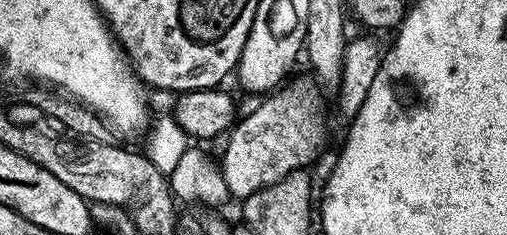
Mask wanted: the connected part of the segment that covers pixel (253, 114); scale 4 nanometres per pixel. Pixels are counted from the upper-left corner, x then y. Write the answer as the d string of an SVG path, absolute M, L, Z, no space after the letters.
M310 78L299 79L286 87L259 101L264 103L257 104L244 119L242 116L226 136L227 148L223 151L223 159L221 158L221 170L227 194L231 197L236 195L236 200L248 199L253 193L281 181L291 171L310 168L310 163L323 151L323 142L327 139L327 123L323 120L323 103L319 100L319 88Z

